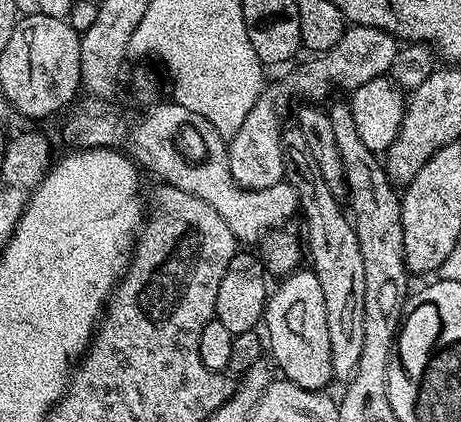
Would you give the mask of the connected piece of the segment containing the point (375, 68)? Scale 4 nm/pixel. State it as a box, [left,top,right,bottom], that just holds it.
[227,24,400,190]

